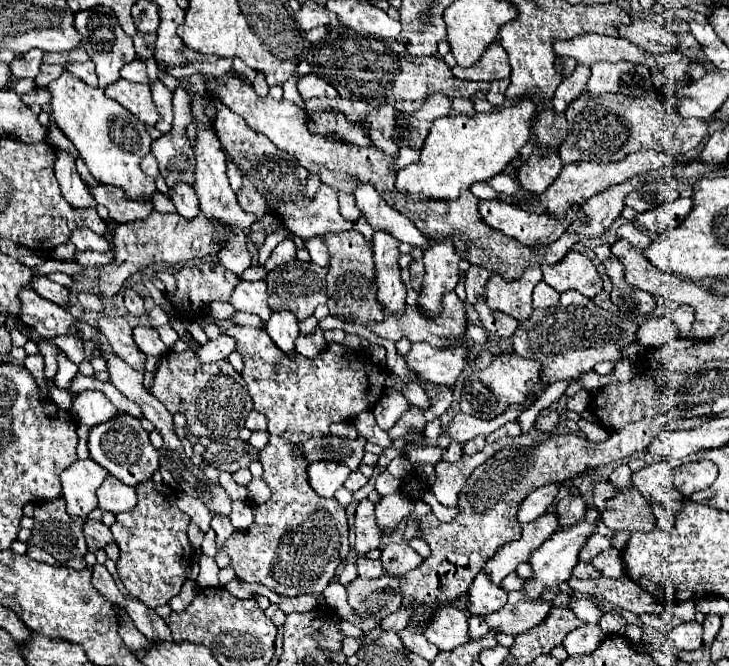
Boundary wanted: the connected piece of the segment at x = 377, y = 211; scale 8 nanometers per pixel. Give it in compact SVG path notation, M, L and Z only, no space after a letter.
M359 183L355 189L355 199L357 199L357 207L363 211L367 223L373 229L385 231L391 237L397 237L397 241L409 243L421 251L429 247L429 239L413 225L413 221L409 221L409 217L389 207L383 201L383 197L377 193L377 189L373 189L373 185Z

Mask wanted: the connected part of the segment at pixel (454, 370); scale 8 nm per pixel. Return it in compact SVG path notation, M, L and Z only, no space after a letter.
M413 343L411 351L405 355L405 363L415 375L433 385L455 385L455 379L467 363L467 351L461 347L455 349L433 349L427 343Z

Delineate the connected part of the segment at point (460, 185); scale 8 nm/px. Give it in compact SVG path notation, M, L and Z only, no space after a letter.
M519 99L501 111L477 113L475 117L449 115L437 119L425 139L421 159L397 171L397 191L405 193L411 201L457 199L463 189L469 189L477 181L489 181L519 155L519 149L529 141L533 115L535 103L531 103L531 99Z

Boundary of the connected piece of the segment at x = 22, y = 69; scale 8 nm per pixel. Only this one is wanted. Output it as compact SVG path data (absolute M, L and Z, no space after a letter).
M33 49L21 57L17 57L13 63L11 63L11 83L13 81L19 81L19 79L35 79L37 73L39 73L39 65L41 65L41 57L43 53L39 49Z

